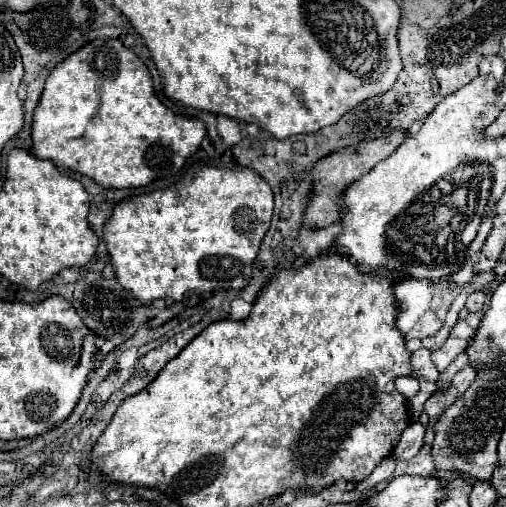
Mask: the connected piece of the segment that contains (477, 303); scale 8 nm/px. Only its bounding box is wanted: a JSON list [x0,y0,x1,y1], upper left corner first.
[467,292,485,312]

